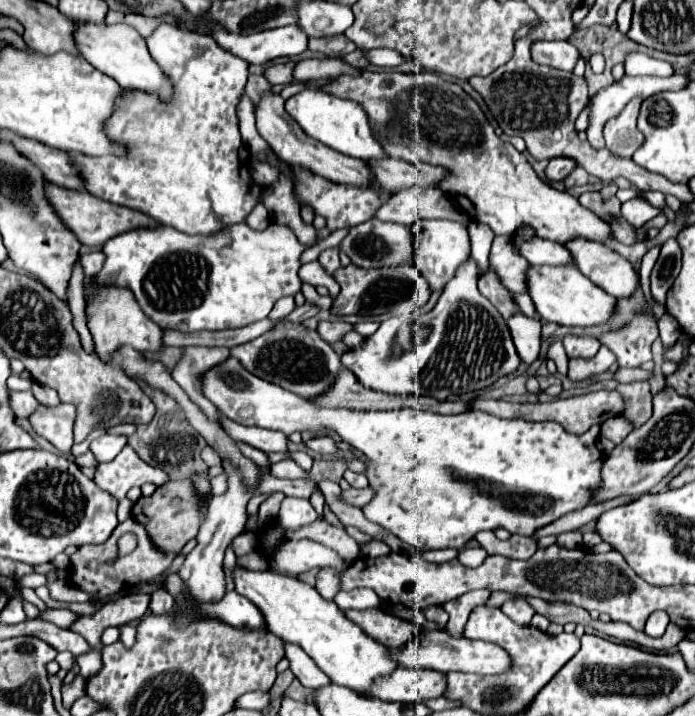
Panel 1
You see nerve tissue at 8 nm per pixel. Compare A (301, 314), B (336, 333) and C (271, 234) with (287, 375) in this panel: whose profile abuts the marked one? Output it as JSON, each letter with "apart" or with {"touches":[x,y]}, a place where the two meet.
{"A":{"touches":[291,320]},"B":{"touches":[322,337]},"C":{"touches":[277,301]}}

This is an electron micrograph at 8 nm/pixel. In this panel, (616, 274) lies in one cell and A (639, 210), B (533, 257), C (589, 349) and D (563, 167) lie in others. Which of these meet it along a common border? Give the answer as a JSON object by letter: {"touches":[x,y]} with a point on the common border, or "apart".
{"A":"apart","B":{"touches":[571,253]},"C":"apart","D":"apart"}

